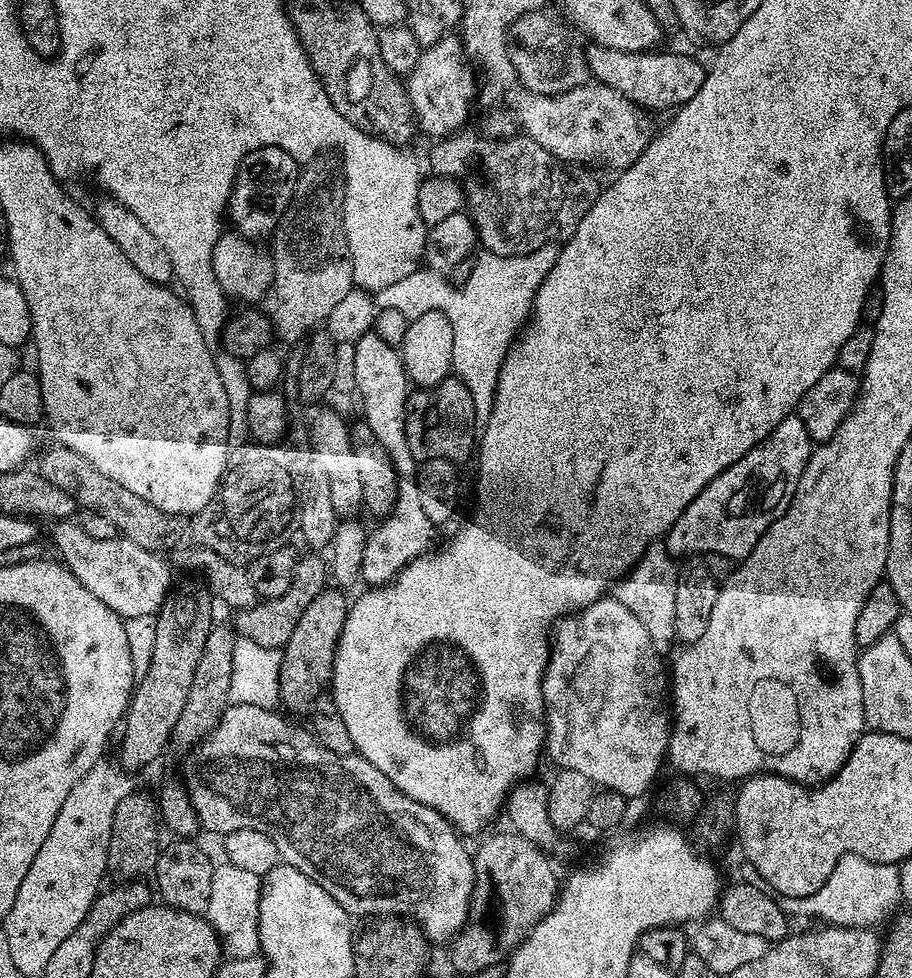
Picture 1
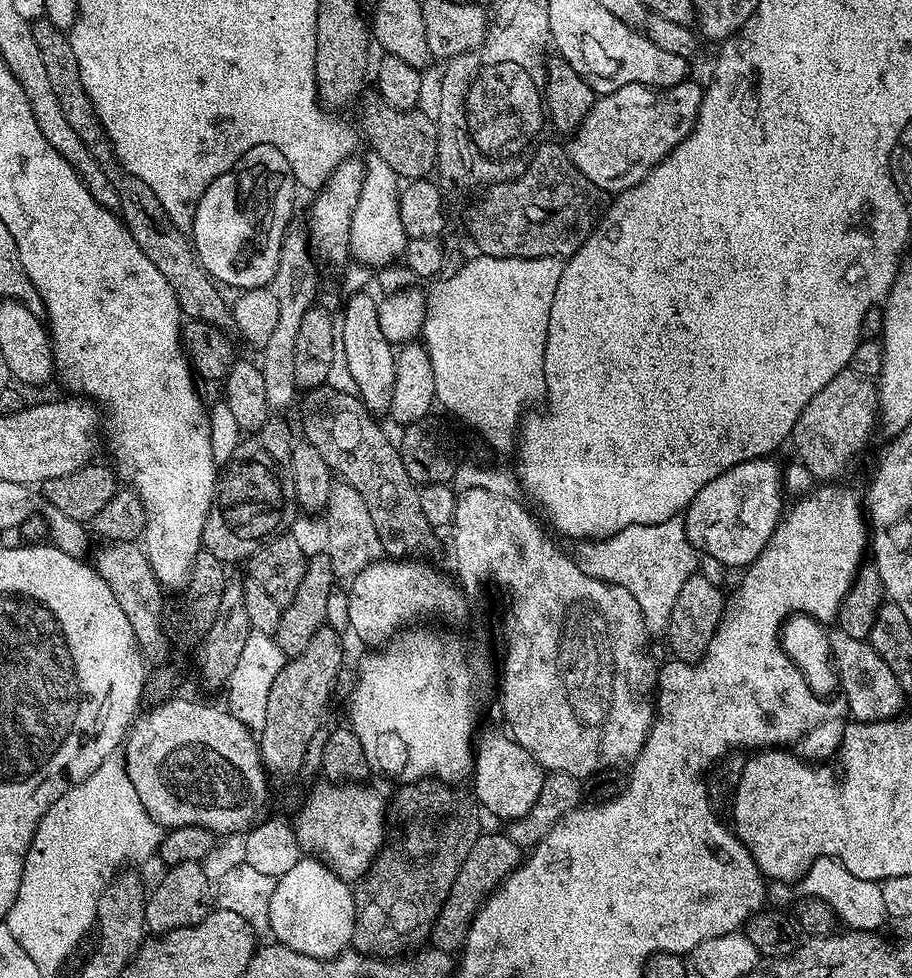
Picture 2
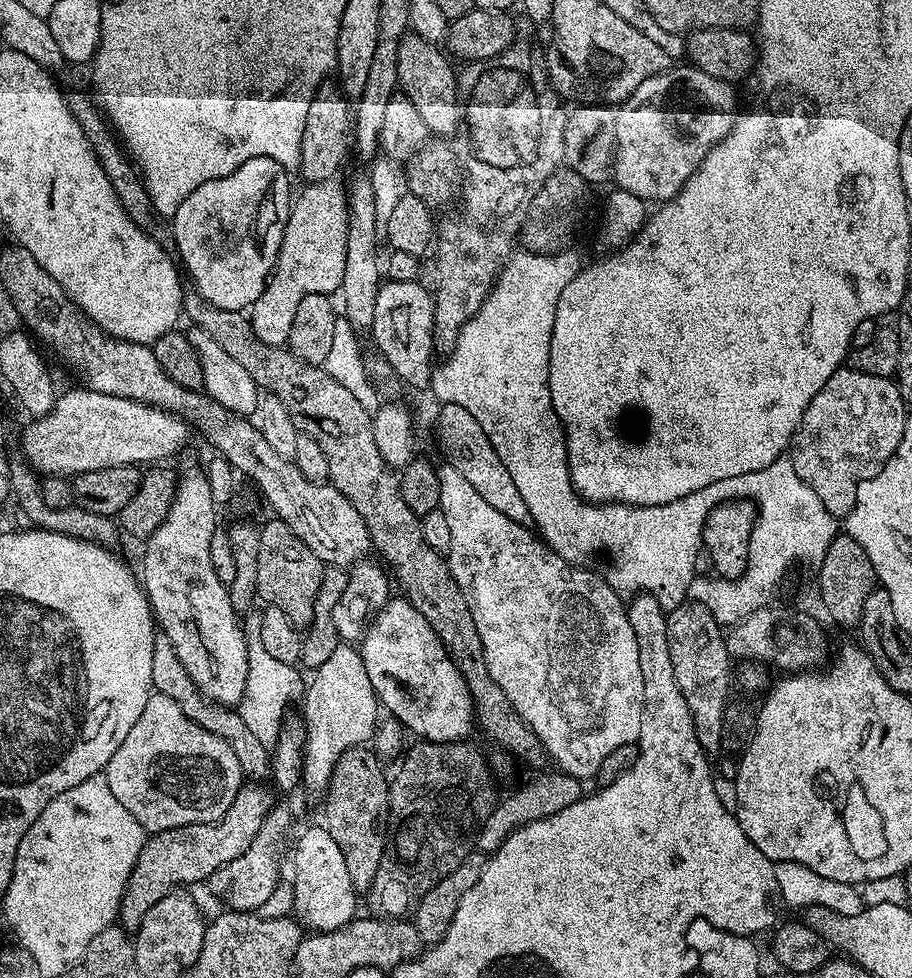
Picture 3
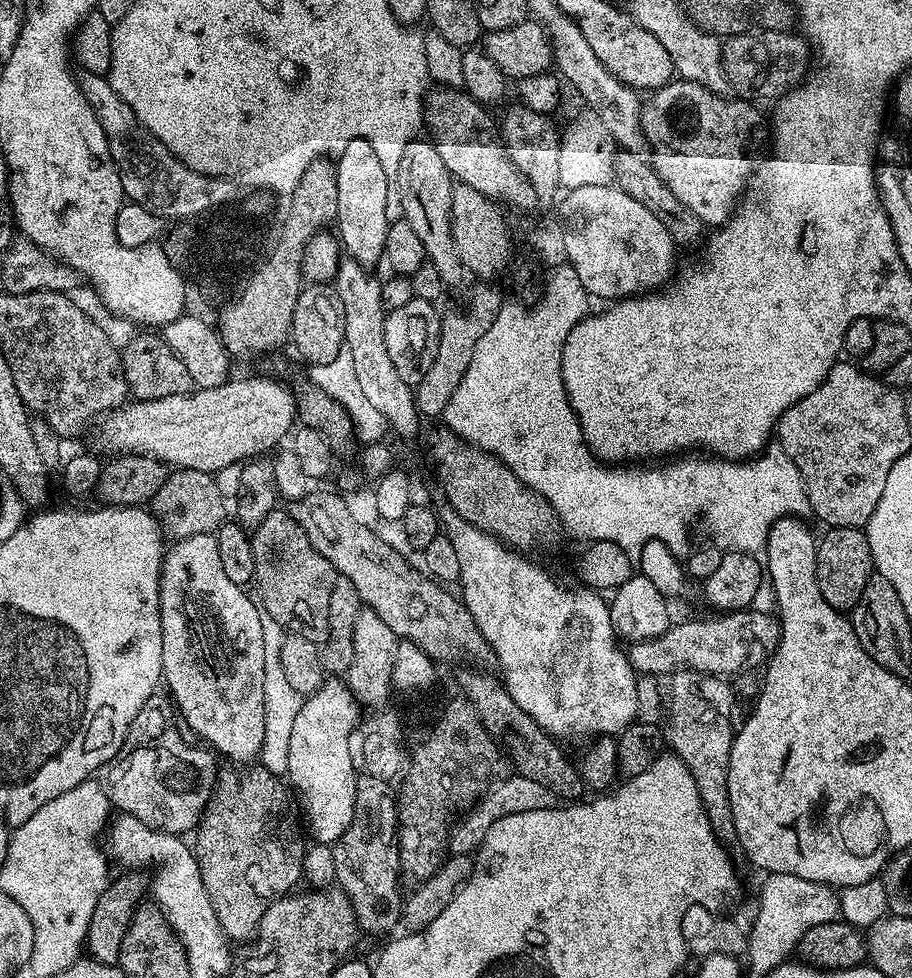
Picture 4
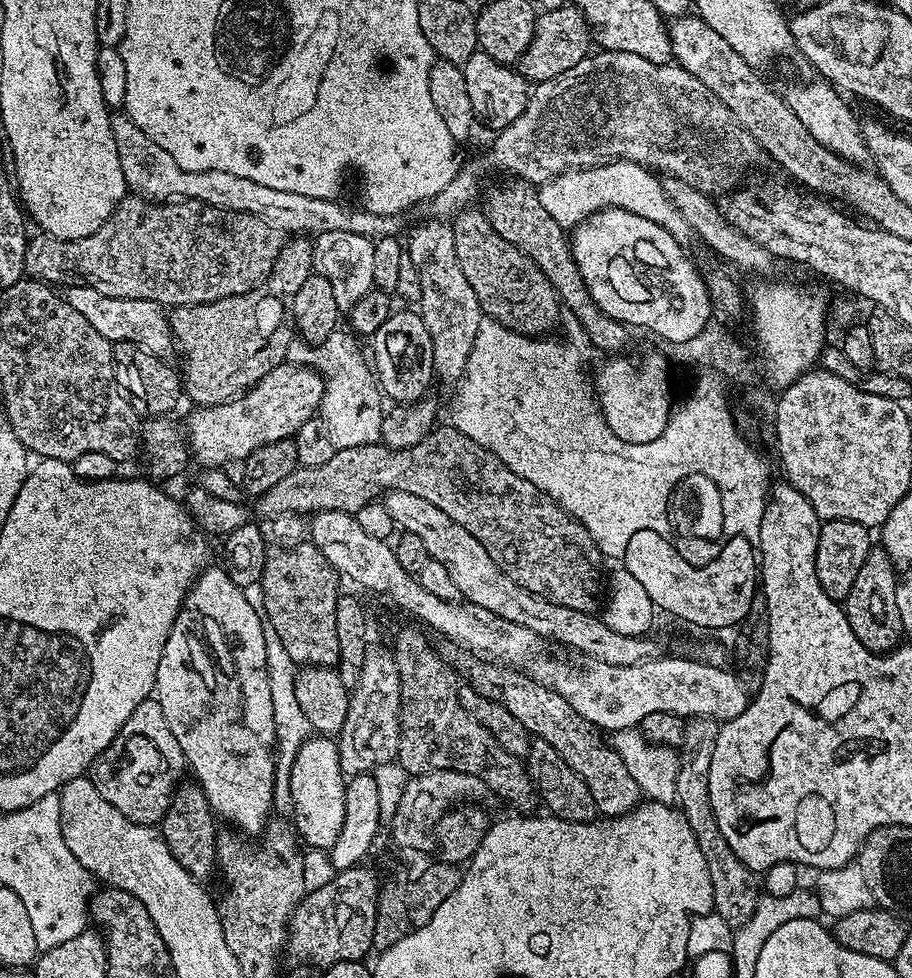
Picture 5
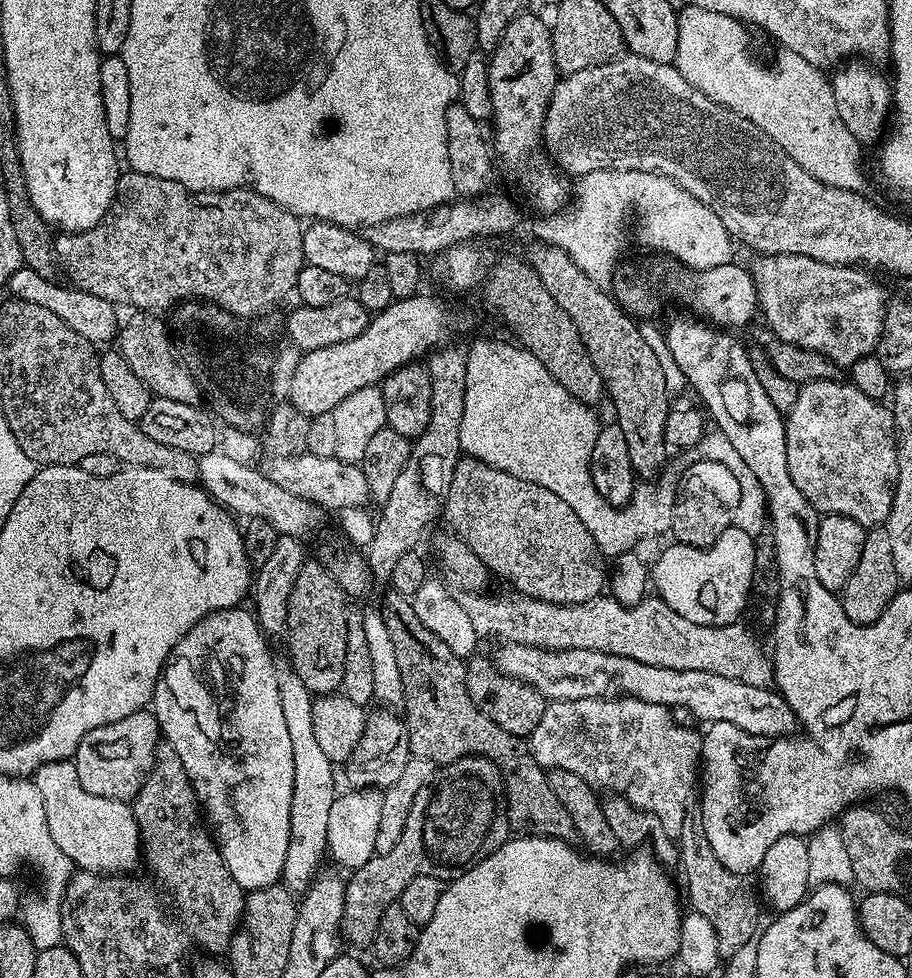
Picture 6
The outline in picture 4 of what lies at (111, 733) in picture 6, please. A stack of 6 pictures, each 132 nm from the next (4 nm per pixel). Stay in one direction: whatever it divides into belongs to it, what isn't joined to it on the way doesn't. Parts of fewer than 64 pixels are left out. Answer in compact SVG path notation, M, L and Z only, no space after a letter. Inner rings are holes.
M156 702L142 706L142 710L138 710L138 718L134 718L118 754L102 769L104 793L111 800L113 809L119 810L123 815L138 818L142 822L146 822L146 826L159 832L191 833L199 824L201 816L204 815L204 807L208 805L213 792L218 787L217 757L207 747L199 747L191 748L176 732L164 732L164 712L156 705Z

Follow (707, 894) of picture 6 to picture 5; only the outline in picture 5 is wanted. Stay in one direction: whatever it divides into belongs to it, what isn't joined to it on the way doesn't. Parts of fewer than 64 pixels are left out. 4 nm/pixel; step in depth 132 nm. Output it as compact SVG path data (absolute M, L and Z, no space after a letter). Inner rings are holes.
M693 716L685 726L685 740L678 748L680 769L678 770L678 786L675 803L694 830L694 838L698 838L698 847L706 857L706 866L710 866L710 882L714 886L714 910L732 929L740 928L754 914L762 895L757 873L747 868L730 850L730 842L722 835L718 822L714 818L714 806L710 806L710 758L714 754L714 742L718 738L720 724L705 716Z

